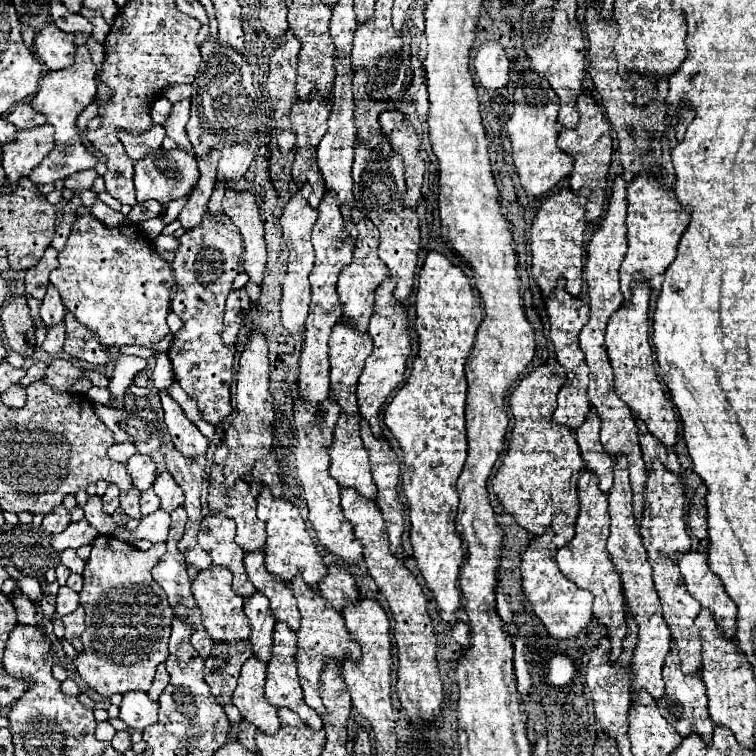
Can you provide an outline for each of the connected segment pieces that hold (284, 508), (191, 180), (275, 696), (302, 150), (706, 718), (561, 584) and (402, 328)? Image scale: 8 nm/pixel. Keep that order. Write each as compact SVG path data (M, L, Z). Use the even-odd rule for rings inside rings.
M264 487L258 495L258 519L262 519L266 523L266 569L270 575L280 577L282 581L292 581L298 573L304 575L304 581L310 589L316 589L320 579L324 579L328 575L328 569L322 561L322 555L314 543L314 539L308 535L306 525L300 517L300 509L294 507L290 501L286 499L276 499L268 487Z
M158 149L156 155L146 155L144 159L134 161L134 185L136 185L136 197L138 201L156 199L158 203L166 205L178 197L188 195L194 185L198 183L198 165L192 155L188 155L182 149Z
M276 623L274 627L274 649L272 649L272 659L268 663L266 671L266 701L276 707L276 709L290 709L300 715L300 719L312 727L314 731L322 729L324 723L322 719L304 703L302 699L302 687L298 683L298 673L296 673L296 633L290 627L284 627L284 623Z
M312 95L310 101L294 103L290 113L290 125L296 133L296 155L302 155L302 159L316 159L316 147L326 133L328 113L330 113L330 97L322 99L320 95Z
M673 640L671 645L674 646L666 655L664 663L664 683L666 695L664 696L664 699L660 699L658 709L660 709L660 713L668 719L668 723L676 727L676 731L678 731L682 737L688 737L690 733L697 733L700 734L701 738L708 744L712 741L714 724L708 713L708 705L706 705L706 687L704 687L704 683L702 683L700 675L682 675L682 671L680 671L680 661L678 661L678 647L675 645Z
M548 527L548 531L542 537L534 537L528 545L528 549L522 555L520 573L522 573L522 595L536 613L536 617L542 621L542 625L548 629L550 637L554 639L572 639L576 637L592 619L592 601L594 595L590 591L578 589L570 579L562 575L562 571L556 565L556 547L552 543L554 531Z
M386 279L378 289L376 289L376 301L374 301L374 313L370 317L370 325L368 325L368 335L374 341L374 349L370 353L370 357L366 359L364 371L358 379L358 387L356 387L356 397L358 397L358 409L364 421L370 423L372 433L378 439L384 439L382 435L382 427L378 425L378 413L380 407L384 405L386 397L404 381L404 369L406 369L406 359L410 355L410 337L408 337L408 319L406 319L406 311L400 303L396 303L394 299L394 283L392 279Z

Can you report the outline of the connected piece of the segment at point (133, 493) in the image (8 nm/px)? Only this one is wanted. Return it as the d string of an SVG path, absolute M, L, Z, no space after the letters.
M132 485L132 489L120 493L120 507L124 509L126 515L130 515L130 517L142 517L142 515L140 515L138 499L140 499L140 491L138 491L134 485Z

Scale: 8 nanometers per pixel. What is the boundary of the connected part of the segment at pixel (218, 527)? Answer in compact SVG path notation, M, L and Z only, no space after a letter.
M208 515L198 533L202 549L212 557L214 565L226 567L234 575L234 591L240 597L252 597L254 585L248 581L244 571L244 551L236 545L236 523L224 515Z

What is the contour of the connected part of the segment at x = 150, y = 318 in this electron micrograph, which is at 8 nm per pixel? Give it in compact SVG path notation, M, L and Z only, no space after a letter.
M92 215L78 217L66 249L58 255L58 267L50 273L50 283L58 289L66 309L96 333L104 347L148 347L170 333L166 315L170 311L174 271L168 261L152 251L148 239L132 223L108 229Z

